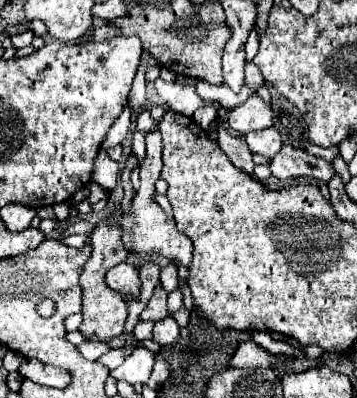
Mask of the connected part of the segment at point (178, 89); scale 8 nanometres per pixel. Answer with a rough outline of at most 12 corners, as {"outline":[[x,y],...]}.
{"outline":[[196,78],[166,82],[154,88],[174,112],[194,116],[200,106],[220,108],[198,96]]}

